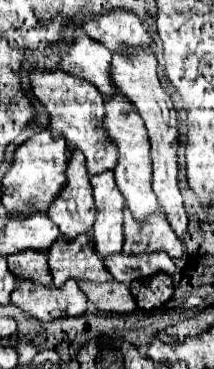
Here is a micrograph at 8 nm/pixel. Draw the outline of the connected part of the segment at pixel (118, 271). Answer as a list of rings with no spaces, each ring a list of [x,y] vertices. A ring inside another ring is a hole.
[[[163,249],[141,253],[141,255],[125,255],[123,251],[119,251],[113,255],[107,255],[103,263],[117,281],[127,283],[127,285],[133,279],[143,279],[157,271],[165,271],[169,275],[175,273],[175,263],[173,259],[169,259],[167,251]]]

